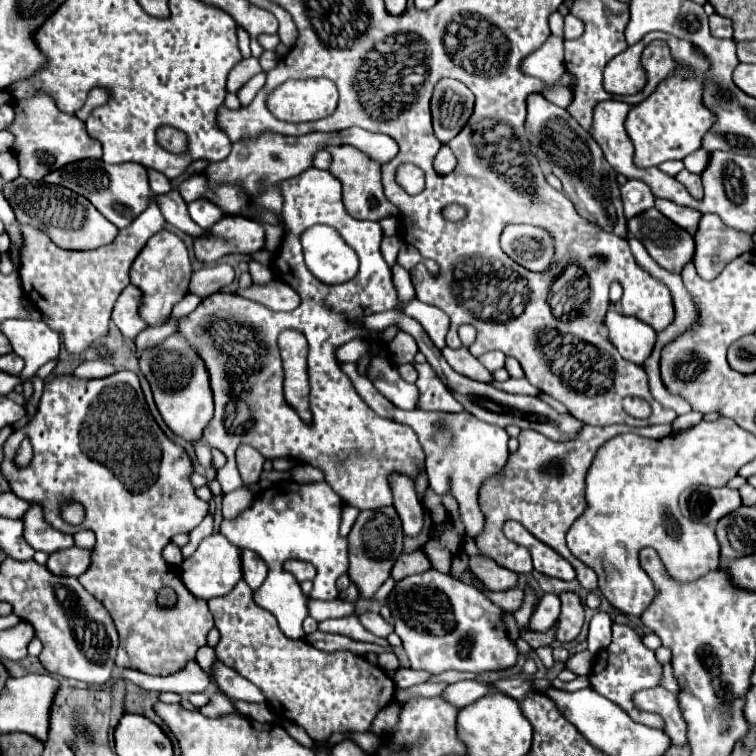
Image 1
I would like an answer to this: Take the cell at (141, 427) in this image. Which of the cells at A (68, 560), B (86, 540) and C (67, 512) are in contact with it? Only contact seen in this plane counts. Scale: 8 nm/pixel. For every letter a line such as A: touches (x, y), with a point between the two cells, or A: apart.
A: touches (89, 563)
B: touches (92, 532)
C: touches (64, 519)

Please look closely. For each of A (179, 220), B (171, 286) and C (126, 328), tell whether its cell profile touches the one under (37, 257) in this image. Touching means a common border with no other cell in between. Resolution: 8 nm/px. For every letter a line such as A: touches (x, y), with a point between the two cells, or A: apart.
A: touches (158, 209)
B: touches (139, 252)
C: touches (116, 300)

